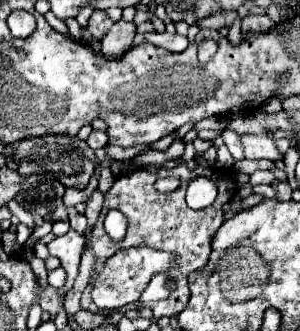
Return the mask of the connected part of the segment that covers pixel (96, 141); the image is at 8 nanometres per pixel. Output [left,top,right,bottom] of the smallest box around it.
[87,130,109,150]

